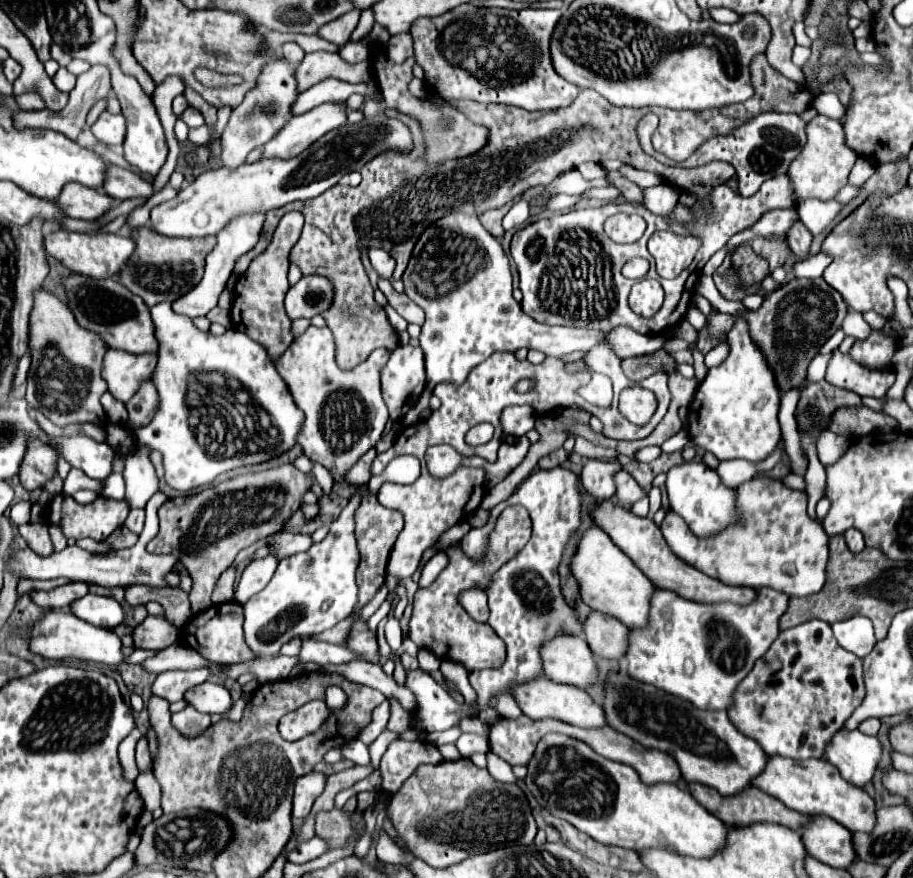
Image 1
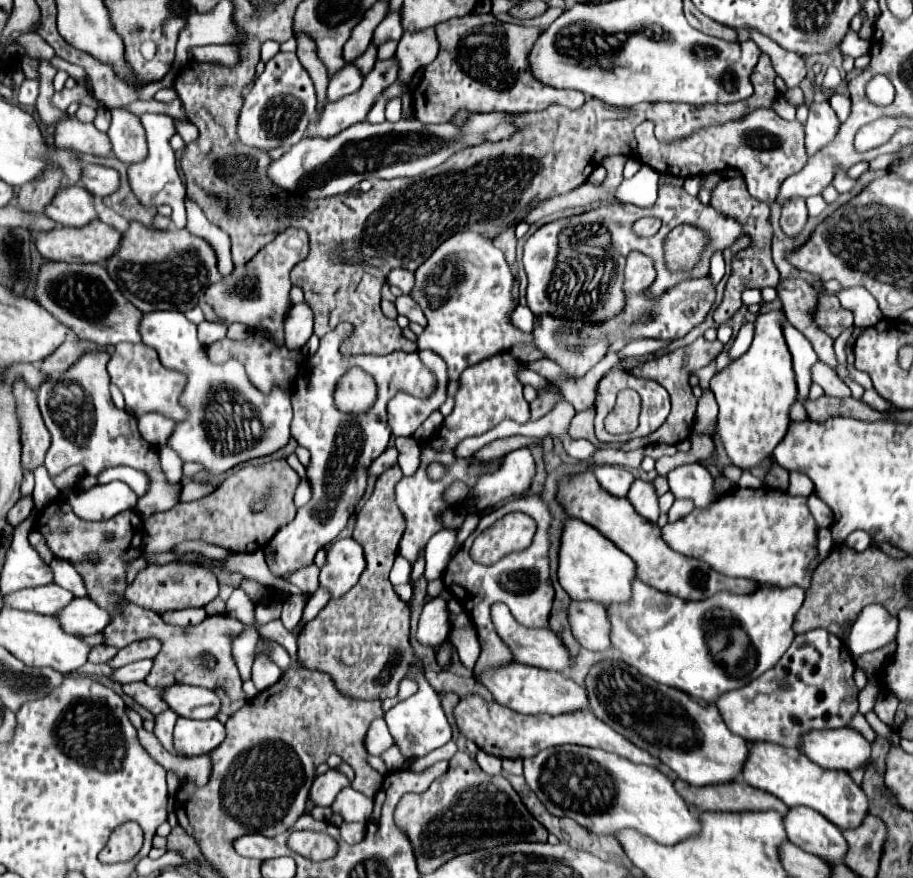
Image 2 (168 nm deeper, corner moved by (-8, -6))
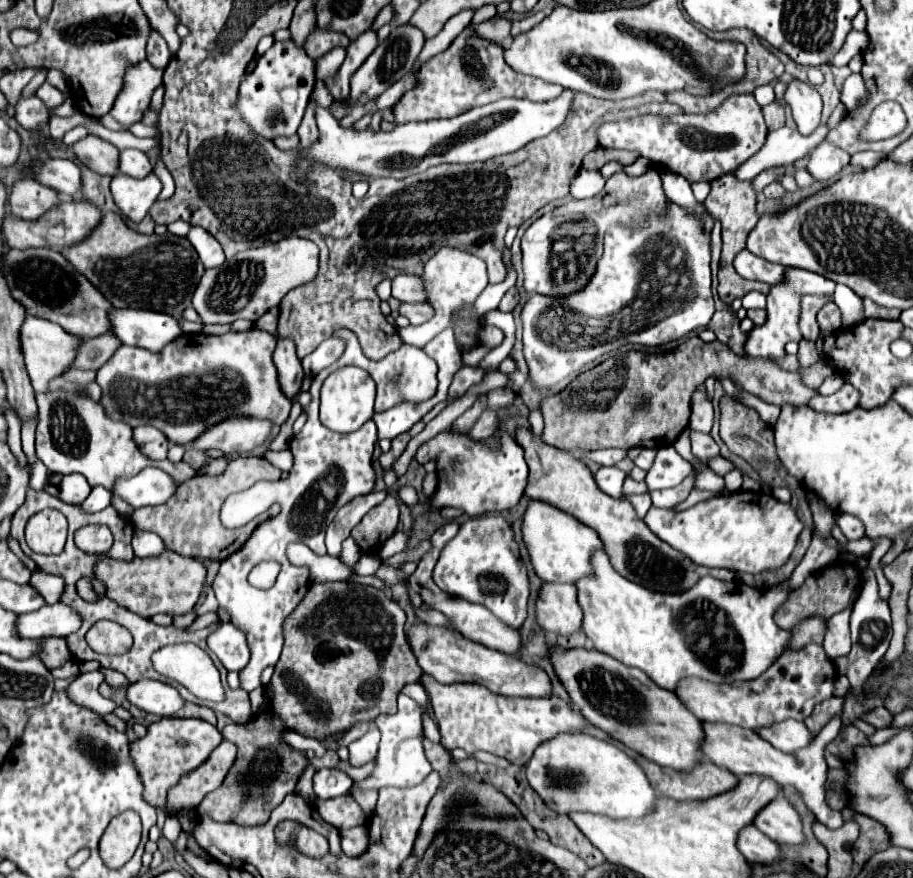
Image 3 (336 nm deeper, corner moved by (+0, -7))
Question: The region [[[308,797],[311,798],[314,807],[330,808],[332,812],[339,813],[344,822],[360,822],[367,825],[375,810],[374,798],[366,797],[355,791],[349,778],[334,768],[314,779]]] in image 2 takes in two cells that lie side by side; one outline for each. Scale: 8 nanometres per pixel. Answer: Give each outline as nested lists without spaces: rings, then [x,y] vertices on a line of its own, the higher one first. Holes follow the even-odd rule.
[[[332,768],[314,779],[308,797],[311,798],[314,807],[330,808],[337,794],[350,785],[352,782],[345,774]]]
[[[352,785],[344,787],[330,809],[339,813],[344,822],[360,822],[368,824],[372,812],[375,810],[374,798],[366,797],[355,791]]]

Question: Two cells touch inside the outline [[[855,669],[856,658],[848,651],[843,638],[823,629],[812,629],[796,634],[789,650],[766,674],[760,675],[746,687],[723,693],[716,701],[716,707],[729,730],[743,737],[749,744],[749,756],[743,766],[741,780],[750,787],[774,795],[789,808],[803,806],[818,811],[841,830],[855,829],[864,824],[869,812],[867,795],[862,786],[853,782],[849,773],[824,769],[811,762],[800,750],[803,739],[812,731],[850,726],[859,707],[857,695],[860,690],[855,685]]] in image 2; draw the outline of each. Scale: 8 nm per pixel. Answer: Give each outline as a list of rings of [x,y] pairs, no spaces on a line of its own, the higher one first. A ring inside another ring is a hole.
[[[812,629],[806,633],[796,634],[789,650],[783,654],[771,670],[751,681],[746,687],[728,691],[719,696],[716,707],[729,730],[740,735],[750,743],[769,742],[779,746],[802,749],[802,741],[808,733],[818,730],[836,729],[850,726],[851,720],[858,713],[854,673],[856,658],[848,651],[843,638],[823,629]]]
[[[769,742],[750,743],[749,756],[740,778],[750,787],[774,795],[789,808],[803,806],[818,811],[841,830],[861,827],[869,812],[867,795],[862,786],[853,782],[849,773],[824,769],[811,762],[811,759],[798,749]]]

